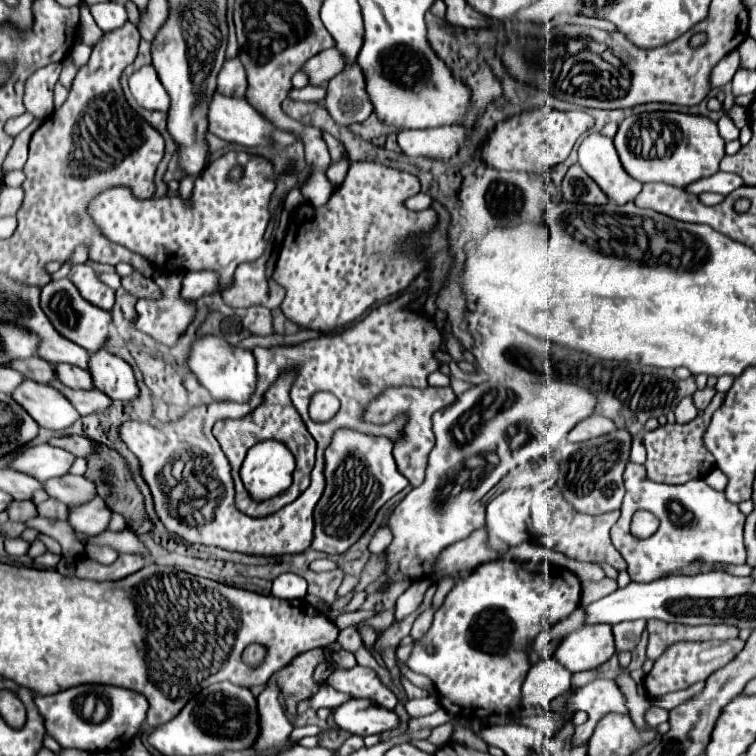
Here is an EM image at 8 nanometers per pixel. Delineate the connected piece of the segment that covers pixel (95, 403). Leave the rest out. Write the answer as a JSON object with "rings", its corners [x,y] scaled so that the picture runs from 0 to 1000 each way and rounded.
{"rings":[[[78,503],[70,505],[67,511],[86,519],[86,524],[94,529],[94,534],[107,550],[118,550],[123,545],[139,545],[139,540],[149,534],[147,526],[139,524],[134,516],[97,516],[97,513],[86,513]]]}

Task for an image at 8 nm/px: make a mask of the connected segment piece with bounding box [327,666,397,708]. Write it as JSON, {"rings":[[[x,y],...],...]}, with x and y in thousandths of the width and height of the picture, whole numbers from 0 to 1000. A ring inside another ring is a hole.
{"rings":[[[470,881],[462,886],[440,886],[440,892],[433,897],[433,905],[438,905],[443,913],[462,918],[464,923],[485,923],[507,937],[522,937],[525,921],[504,902],[496,886]]]}

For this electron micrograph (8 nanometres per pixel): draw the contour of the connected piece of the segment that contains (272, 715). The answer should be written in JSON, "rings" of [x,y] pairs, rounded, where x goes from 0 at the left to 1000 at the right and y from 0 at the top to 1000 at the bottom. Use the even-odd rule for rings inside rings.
{"rings":[[[356,899],[351,913],[340,921],[340,934],[343,934],[343,944],[345,944],[345,971],[335,987],[337,992],[374,987],[388,966],[388,958],[380,955],[369,921],[372,921],[369,907],[361,899]]]}

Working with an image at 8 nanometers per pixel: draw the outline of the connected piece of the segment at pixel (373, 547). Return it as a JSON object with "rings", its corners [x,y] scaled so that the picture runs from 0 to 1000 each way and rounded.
{"rings":[[[507,696],[507,698],[501,698],[501,701],[496,704],[496,709],[493,709],[491,720],[488,720],[488,728],[491,728],[491,733],[499,733],[499,730],[507,730],[507,728],[512,728],[512,722],[517,720],[517,714],[520,714],[517,698],[515,698],[515,696]]]}

